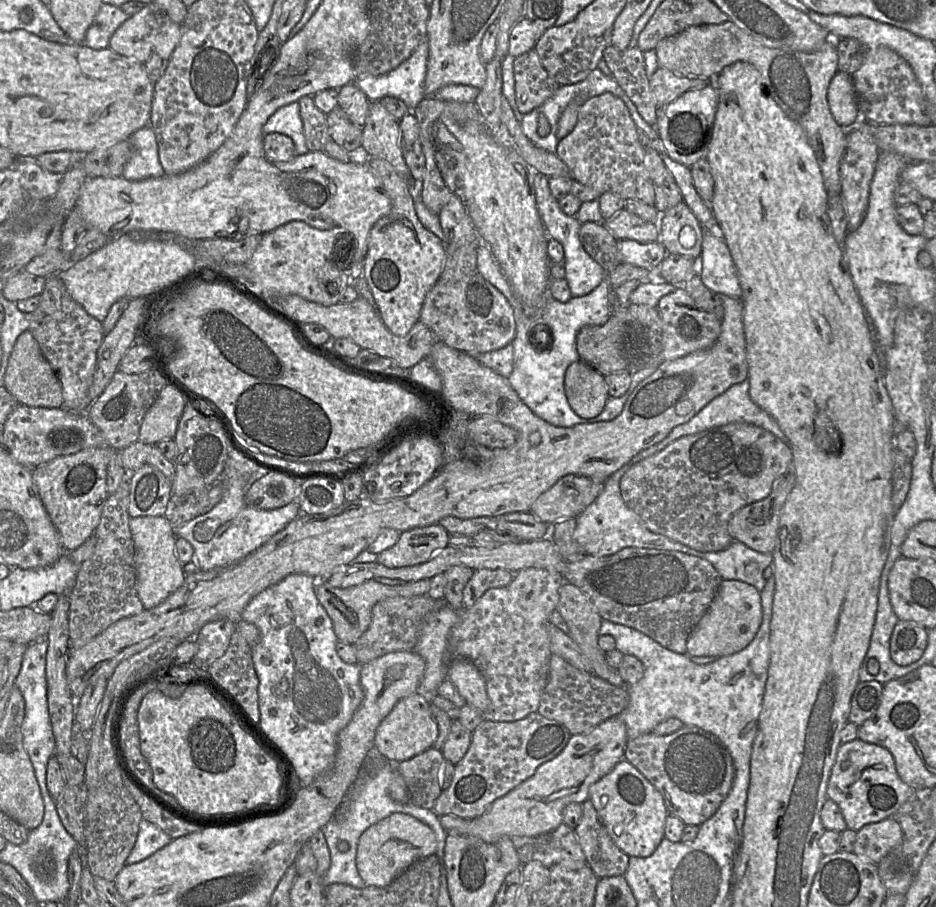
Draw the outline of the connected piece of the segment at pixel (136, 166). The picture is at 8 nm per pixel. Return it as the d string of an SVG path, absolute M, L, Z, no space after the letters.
M150 125L135 131L128 140L133 152L124 167L123 178L140 181L166 175L159 161L156 136Z

